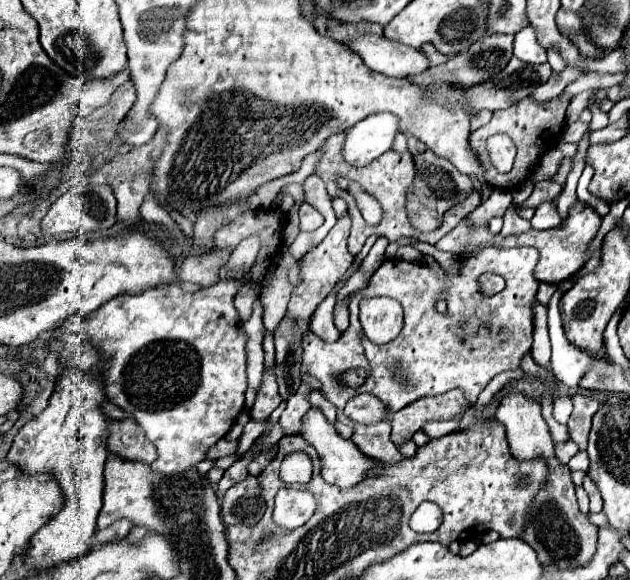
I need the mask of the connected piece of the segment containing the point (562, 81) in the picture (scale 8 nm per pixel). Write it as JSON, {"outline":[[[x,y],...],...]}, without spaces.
{"outline":[[[566,68],[566,70],[560,72],[560,74],[552,74],[552,78],[550,78],[546,84],[542,84],[542,86],[538,86],[538,88],[534,90],[532,98],[534,98],[538,104],[546,104],[548,100],[558,98],[558,96],[564,92],[564,88],[566,88],[574,78],[578,78],[578,76],[580,76],[580,74],[572,74],[572,68]]]}

